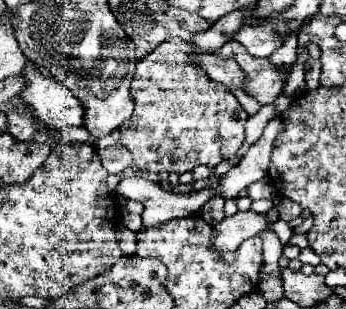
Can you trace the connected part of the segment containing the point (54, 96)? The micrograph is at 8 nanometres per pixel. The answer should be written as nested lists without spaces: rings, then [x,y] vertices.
[[[32,62],[24,68],[24,76],[28,78],[28,88],[22,92],[22,98],[42,124],[60,132],[84,126],[84,106],[80,106],[80,100],[72,96],[68,88],[60,86],[54,76],[42,76]]]

